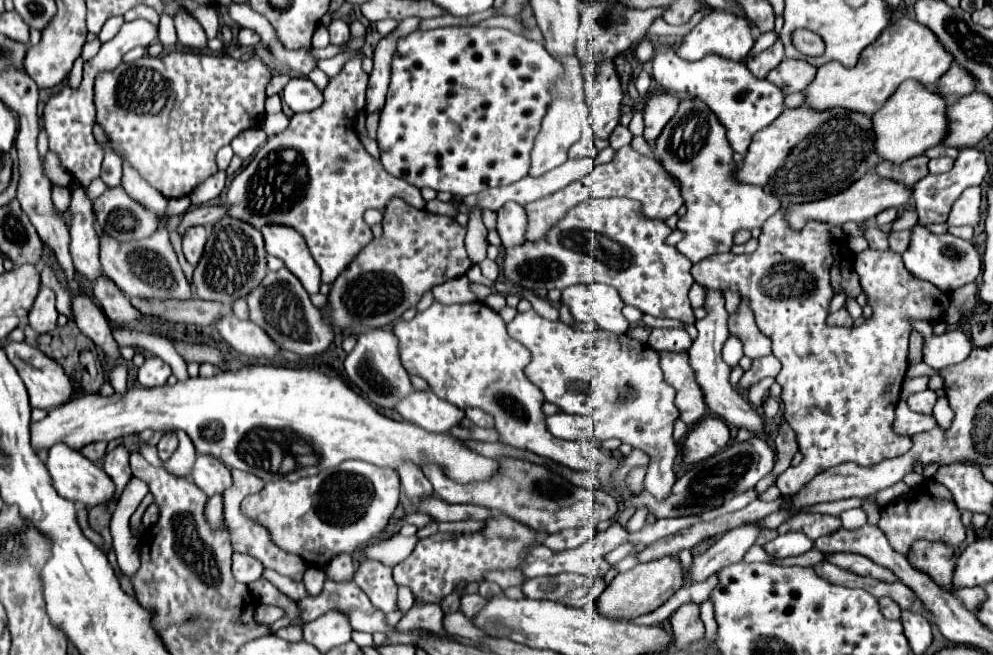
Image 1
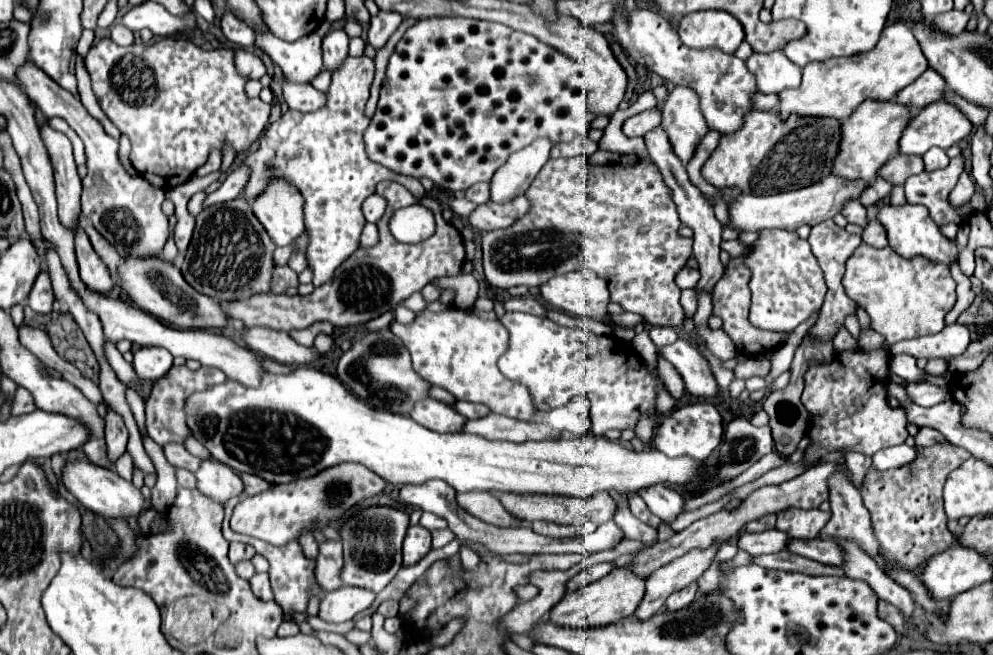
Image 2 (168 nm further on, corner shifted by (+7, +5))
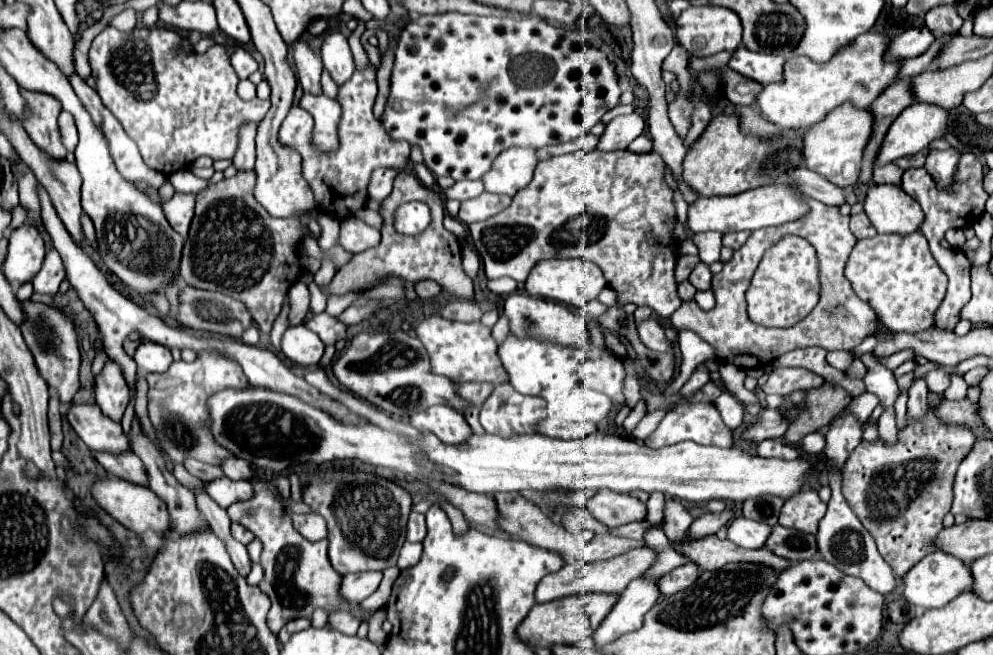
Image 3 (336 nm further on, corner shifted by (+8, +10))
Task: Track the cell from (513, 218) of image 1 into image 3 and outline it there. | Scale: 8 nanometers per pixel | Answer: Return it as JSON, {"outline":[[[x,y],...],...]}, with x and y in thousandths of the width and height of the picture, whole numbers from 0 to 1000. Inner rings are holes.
{"outline":[[[514,224],[499,240],[495,261],[491,261],[485,276],[489,292],[508,295],[518,301],[522,289],[536,276],[538,258],[542,252],[540,227],[536,224]]]}

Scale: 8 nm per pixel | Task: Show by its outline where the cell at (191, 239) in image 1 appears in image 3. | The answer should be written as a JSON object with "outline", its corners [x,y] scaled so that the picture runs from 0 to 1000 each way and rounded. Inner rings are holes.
{"outline":[[[177,295],[169,310],[163,313],[169,340],[183,362],[189,359],[191,337],[195,331],[195,307],[197,307],[195,295]]]}

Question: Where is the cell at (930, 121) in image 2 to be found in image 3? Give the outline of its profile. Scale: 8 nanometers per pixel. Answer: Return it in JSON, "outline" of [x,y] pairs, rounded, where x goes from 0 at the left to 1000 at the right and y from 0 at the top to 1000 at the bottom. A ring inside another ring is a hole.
{"outline":[[[920,157],[918,163],[910,166],[904,179],[902,188],[898,188],[898,194],[894,197],[894,212],[890,212],[890,224],[886,227],[886,243],[882,252],[892,252],[904,240],[912,240],[912,237],[922,237],[924,231],[933,227],[939,215],[943,212],[951,212],[951,206],[955,203],[955,169],[943,160],[935,160],[935,157]]]}

